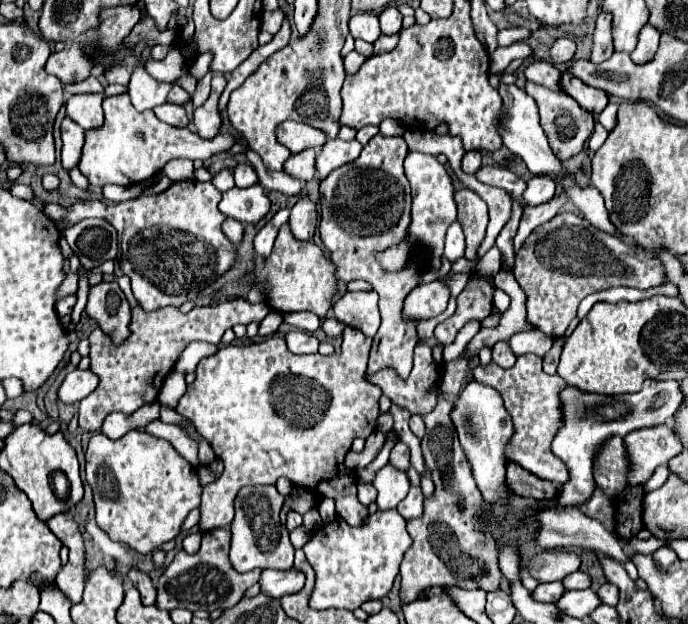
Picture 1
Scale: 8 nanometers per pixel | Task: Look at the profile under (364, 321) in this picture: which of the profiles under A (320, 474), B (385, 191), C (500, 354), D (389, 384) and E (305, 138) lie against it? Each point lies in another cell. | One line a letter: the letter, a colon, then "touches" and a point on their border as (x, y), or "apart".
A: touches (360, 331)
B: touches (378, 310)
C: apart
D: apart
E: apart

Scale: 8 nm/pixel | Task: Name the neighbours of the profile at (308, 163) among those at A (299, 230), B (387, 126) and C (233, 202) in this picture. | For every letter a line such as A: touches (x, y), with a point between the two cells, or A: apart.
A: apart
B: apart
C: apart

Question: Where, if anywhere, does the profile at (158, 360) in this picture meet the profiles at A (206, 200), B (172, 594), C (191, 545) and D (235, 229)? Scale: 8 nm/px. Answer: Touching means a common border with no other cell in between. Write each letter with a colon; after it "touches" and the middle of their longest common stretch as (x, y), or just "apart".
A: touches (156, 309)
B: apart
C: apart
D: apart

